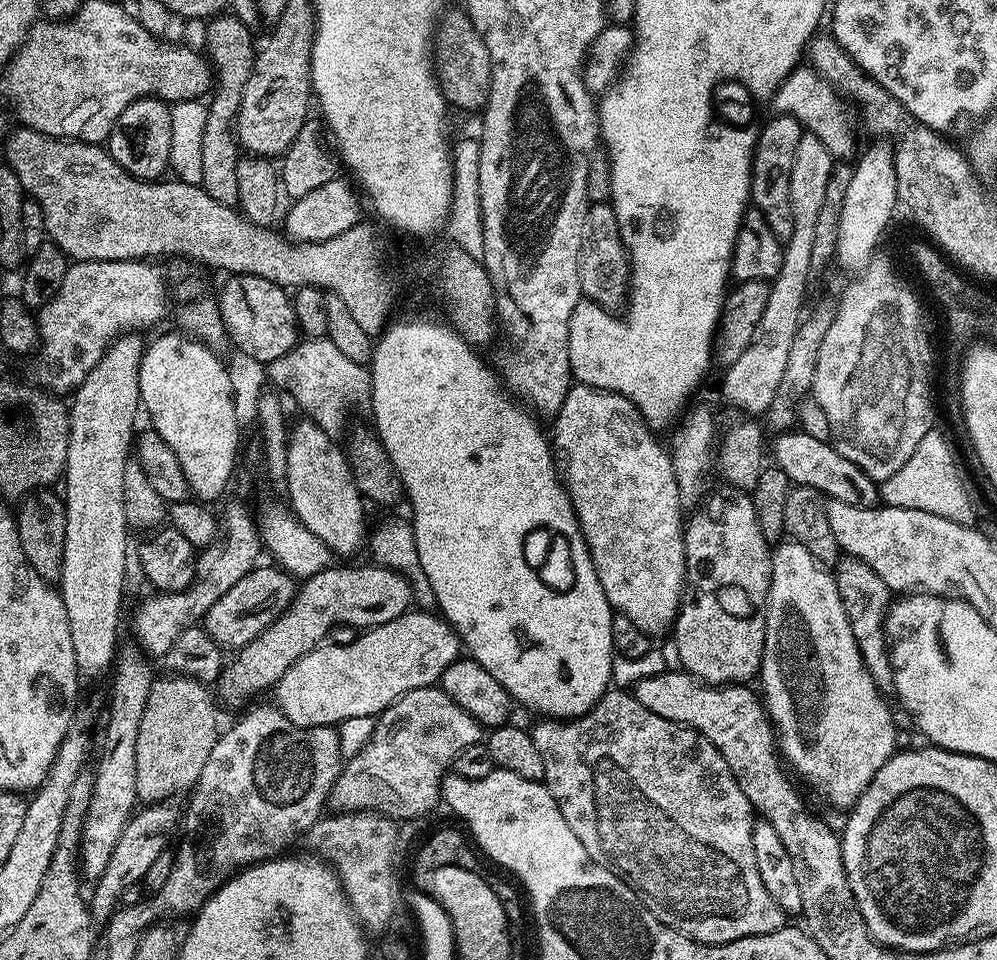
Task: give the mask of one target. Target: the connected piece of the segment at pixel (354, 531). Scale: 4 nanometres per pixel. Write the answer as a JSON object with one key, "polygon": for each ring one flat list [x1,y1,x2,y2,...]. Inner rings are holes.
{"polygon":[[301,418,297,424,291,425,288,433,288,450,286,478,288,480,288,491,286,498,291,501,290,509,297,518,302,521,326,546,337,556,352,556,359,548,365,547,370,536,370,524,364,521,364,507,366,501,361,496,358,486,352,477,352,471,348,465,348,458,343,447,335,444,334,436,318,426,309,418]]}

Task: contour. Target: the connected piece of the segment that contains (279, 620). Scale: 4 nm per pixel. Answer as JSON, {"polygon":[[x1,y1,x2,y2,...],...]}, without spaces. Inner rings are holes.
{"polygon":[[367,562,361,568,333,566,307,577,299,585,292,605,277,616,269,628,262,630,254,642,235,653,220,673,219,699,232,708,243,709,251,696,275,689,276,684,310,650,320,647,329,639,328,631,335,624,349,624,355,630,377,628,413,607,412,586,408,577,393,568,385,568,375,562]]}

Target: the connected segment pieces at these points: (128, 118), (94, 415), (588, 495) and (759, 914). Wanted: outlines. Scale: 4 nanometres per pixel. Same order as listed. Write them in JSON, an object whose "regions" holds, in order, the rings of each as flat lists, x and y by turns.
{"regions":[[[144,96,140,100,135,100,130,106,126,106,126,110,122,110,108,136,106,147,114,162,122,166,122,170,126,170,139,180,156,182,169,171,170,142,171,107,154,96]],[[125,334,113,342,104,352,104,357,98,362,98,366,94,366,94,370,90,370,90,374,86,374,86,378,81,382,80,387,75,389,73,400,70,400,68,417,70,418,70,446,66,450,66,466,62,477,62,485,64,484,64,492,62,491,62,499,64,509,66,510,66,546,62,550,62,574,58,581,58,591,62,602,66,606,66,618,70,626,70,638,74,638,74,658,76,659,76,671,81,677,100,676,104,671,107,673,113,667,116,653,118,651,118,643,116,644,116,635,120,632,120,607,124,604,124,571,128,568,128,535,130,529,128,519,126,518,126,510,122,502,122,478,126,474,126,466,130,459,130,453,134,448,134,433,136,428,136,415,141,415,142,405,140,402,140,387,138,386,138,374,140,373,140,363,144,357,144,349,146,340,143,340,140,334]],[[573,383,566,394,566,402,562,402,562,410,554,417,556,433,550,436,554,455,562,469,562,479,567,487,568,496,574,506,574,514,580,523,582,534,586,538,586,546,590,550,590,558,594,562,594,570,598,570,598,582,602,582,602,590,611,606,619,615,630,618,638,630,642,630,650,638,663,637,664,631,671,629,676,622,680,609,680,599,684,593,684,571,686,570,686,554,684,553,684,529,686,512,680,507,680,491,674,474,672,458,667,447,664,448,655,440,653,429,644,420,644,416,620,392,610,392,605,388,590,387,589,384]],[[609,690,586,714,575,716,573,720,554,720,551,718,537,719,537,724,530,728,530,733,535,746,538,748,539,754,542,756,543,767,545,770,544,783,550,790,550,794,554,798,554,802,558,802,558,810,562,810,562,818,566,818,566,826,570,826,570,830,574,830,574,834,578,834,578,842,582,842,582,846,586,846,586,854,590,854,590,858,594,862,598,862,604,868,608,868,620,880,625,880,628,885,638,894,638,898,651,910,651,912,659,918,661,924,670,926,674,930,678,930,682,934,686,934,692,940,697,940,703,944,725,944,726,942,734,942,742,938,750,938,751,936,761,936,762,934,770,934,777,932,779,928,785,927,786,914,778,906,778,902,774,902,774,898,770,898,770,893,766,891,766,886,762,886,762,878,758,875,758,862,754,858,754,826,757,817,752,811,750,802,746,798,746,794,742,794,742,786,738,786,736,775,730,770,730,766,726,762,726,758,722,758,722,754,714,745,708,741,695,728,687,728,685,724,675,724,666,718,658,718,658,714,650,714,650,710,646,710,646,706,642,706,642,702,636,700,635,695,628,690]]]}

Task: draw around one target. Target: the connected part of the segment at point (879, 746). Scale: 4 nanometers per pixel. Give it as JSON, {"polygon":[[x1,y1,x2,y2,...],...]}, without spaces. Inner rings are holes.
{"polygon":[[780,542,771,549,772,573,770,574,770,590,768,591,768,609,766,610,766,638,764,639,764,657,760,663,758,681,764,687,762,692,762,704,766,709,769,719,774,725,775,735,778,737,778,748,783,759,790,765,791,771,801,776,812,788,817,788,830,803,836,808,851,809,858,802,858,798,870,786,874,774,882,770,882,766,897,751,896,724,892,721,892,712,884,701,885,693,870,678,870,670,862,662,862,654,858,650,858,644,854,642,854,634,850,631,850,622,846,618,846,610,842,610,842,598,838,598,838,586,835,575,825,565,819,564,806,550,806,546,795,542]]}

